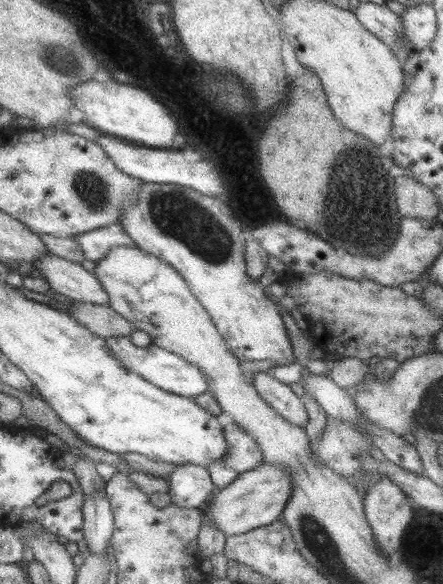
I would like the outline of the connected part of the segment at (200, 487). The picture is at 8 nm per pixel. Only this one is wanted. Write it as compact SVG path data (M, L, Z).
M180 463L166 479L169 502L178 508L200 508L214 489L209 472L202 465Z

